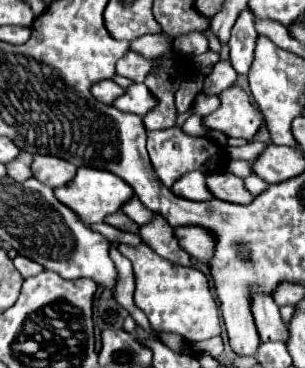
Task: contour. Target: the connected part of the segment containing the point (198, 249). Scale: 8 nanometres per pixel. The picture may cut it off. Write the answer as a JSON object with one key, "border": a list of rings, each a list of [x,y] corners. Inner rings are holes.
{"border":[[[186,225],[186,227],[176,227],[174,235],[178,237],[180,247],[196,261],[208,265],[214,253],[214,245],[216,245],[216,237],[198,225]]]}

